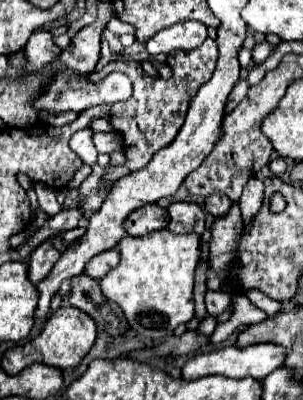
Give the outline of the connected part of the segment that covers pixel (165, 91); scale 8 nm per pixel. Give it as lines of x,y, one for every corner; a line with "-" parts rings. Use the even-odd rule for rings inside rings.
207,38
199,48
191,50
191,52
177,52
175,56
171,56
171,68
173,68
173,76
169,80
155,80
149,78
139,62
127,62
127,60
119,60
119,62
109,62
105,66
103,72
97,72
103,76
107,76
113,70
121,70
125,72
131,82
133,82
133,96
125,102
115,102
115,104
101,104
95,108
87,108
87,110
113,110
113,112
125,112
125,114
111,114
109,122
113,124
113,128
117,132
121,132
123,136
123,144
125,144
125,154
127,154
127,162
125,166
133,172
139,170
143,166
149,164
149,160
153,158
153,154
165,146
169,146
169,142
173,142
173,138
177,136
179,128
185,122
185,114
189,108
189,102
193,98
193,94
205,84
209,82
209,78
213,76
215,70
215,62
217,62
217,44
215,40

